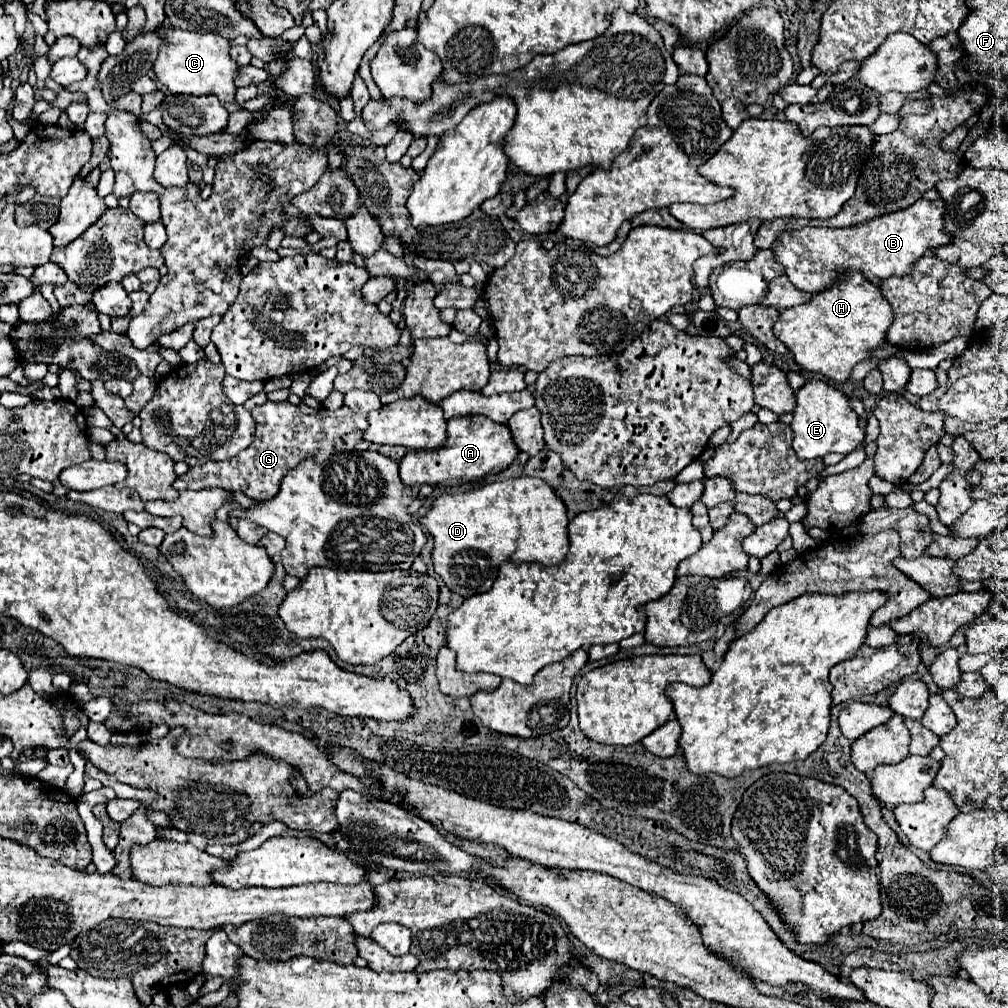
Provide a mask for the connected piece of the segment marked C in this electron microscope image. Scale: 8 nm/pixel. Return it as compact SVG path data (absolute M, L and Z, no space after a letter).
M160 26L156 30L162 38L164 44L158 52L158 58L152 66L156 78L172 92L172 94L194 94L194 96L202 96L202 94L214 94L218 96L220 102L232 102L234 94L236 94L236 84L234 84L234 76L236 76L236 62L230 58L228 48L230 42L218 34L202 34L202 32L190 32L190 30L180 30L180 28L170 28L170 26Z

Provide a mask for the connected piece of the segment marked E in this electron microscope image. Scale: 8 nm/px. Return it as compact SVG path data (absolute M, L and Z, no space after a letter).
M814 378L806 382L800 390L796 390L794 398L796 398L796 408L792 410L794 418L790 426L794 432L792 448L798 460L822 458L830 452L850 454L862 442L864 434L858 426L858 414L850 408L848 398L828 382Z

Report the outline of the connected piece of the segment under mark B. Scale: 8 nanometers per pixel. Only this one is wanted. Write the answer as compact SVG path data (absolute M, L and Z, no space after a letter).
M920 198L906 210L876 216L866 224L854 224L850 228L800 228L782 232L772 244L772 252L784 266L790 282L802 292L816 294L846 270L858 270L866 280L878 284L878 280L908 274L910 266L928 250L950 244L952 238L944 232L944 210L940 200L928 202Z

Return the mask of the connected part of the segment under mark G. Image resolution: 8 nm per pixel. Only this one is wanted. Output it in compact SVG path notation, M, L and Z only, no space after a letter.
M266 402L252 408L250 414L256 422L256 436L246 450L236 454L232 460L190 468L186 474L176 478L174 488L202 490L218 486L224 490L240 490L254 500L268 500L278 494L282 478L302 460L314 456L318 462L322 462L334 452L344 452L346 444L342 436L355 429L364 431L368 427L367 414L354 413L346 406L341 406L336 411L320 408L314 414L302 414L300 408L292 406L290 402Z

